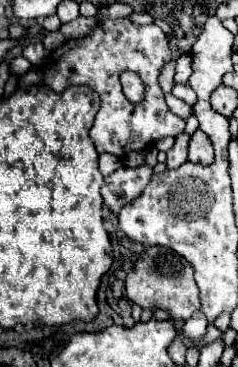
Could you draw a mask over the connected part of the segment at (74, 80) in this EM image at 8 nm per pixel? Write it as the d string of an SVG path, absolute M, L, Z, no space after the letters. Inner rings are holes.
M107 18L99 22L89 36L67 40L49 56L45 64L45 84L55 92L61 92L73 84L87 84L93 88L101 98L101 108L91 128L91 140L95 142L99 154L109 152L117 158L125 158L129 152L153 146L159 138L179 136L185 128L185 120L169 112L159 86L161 68L169 62L173 62L173 52L169 48L167 34L159 26L139 26L129 18ZM123 70L139 72L145 84L143 102L131 104L125 98L119 82L119 74Z

